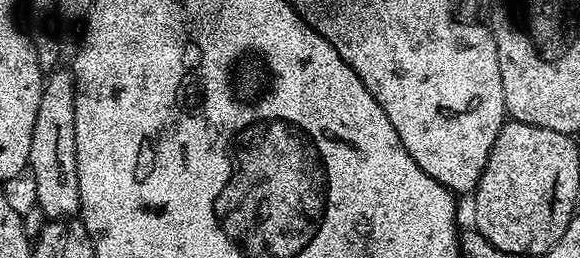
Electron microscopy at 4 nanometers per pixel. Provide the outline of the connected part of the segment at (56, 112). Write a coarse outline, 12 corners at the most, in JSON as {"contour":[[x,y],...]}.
{"contour":[[69,68],[41,83],[28,173],[46,219],[81,209]]}

